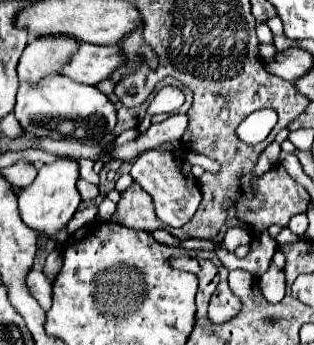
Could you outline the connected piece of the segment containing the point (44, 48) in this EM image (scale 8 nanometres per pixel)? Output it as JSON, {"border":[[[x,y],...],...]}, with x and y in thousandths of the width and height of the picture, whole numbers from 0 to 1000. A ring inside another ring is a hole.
{"border":[[[220,104],[111,110],[67,157],[54,214],[67,238],[118,243],[150,220],[188,220],[194,197],[252,145],[252,116]]]}

